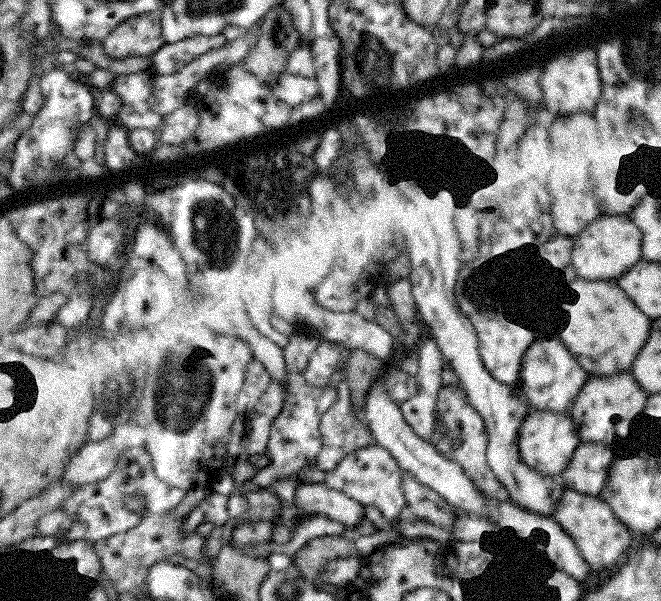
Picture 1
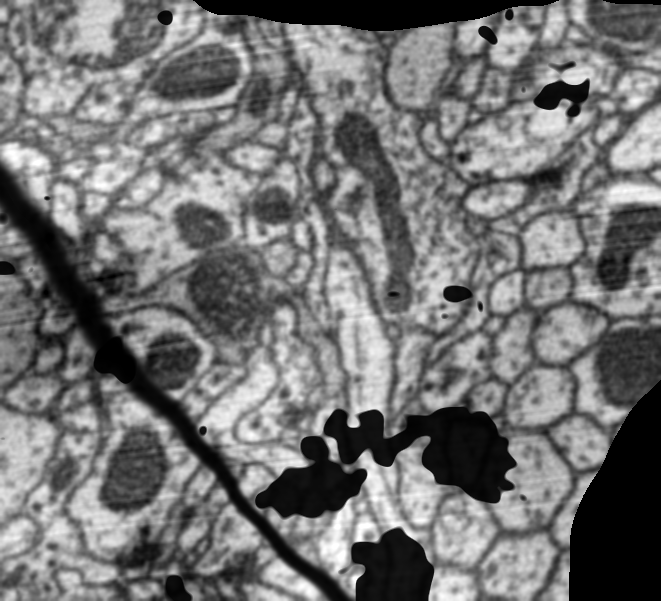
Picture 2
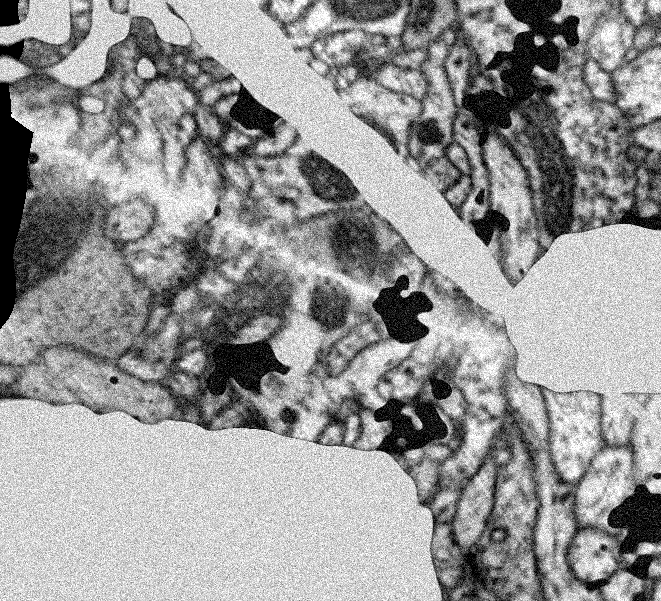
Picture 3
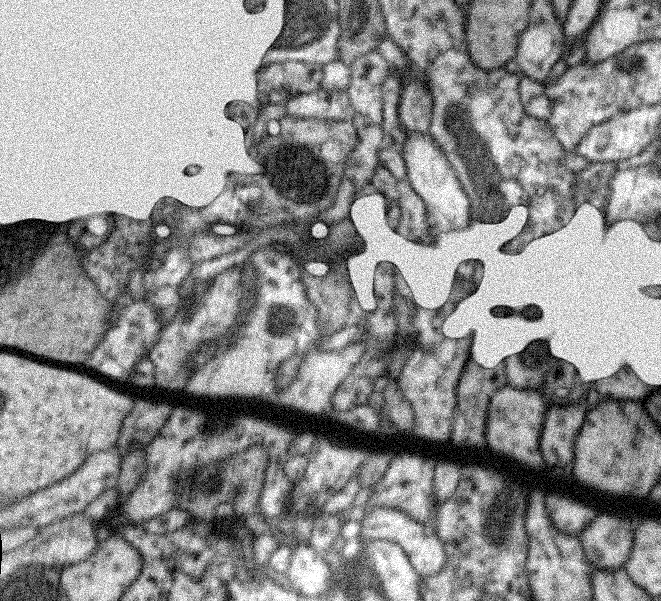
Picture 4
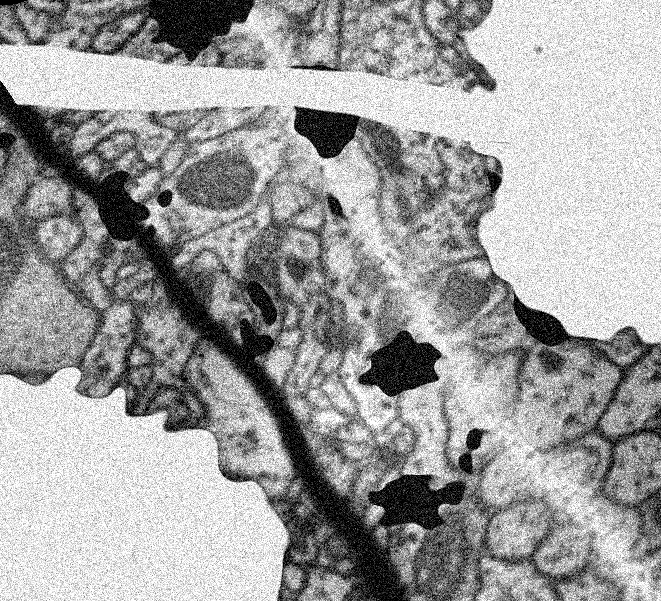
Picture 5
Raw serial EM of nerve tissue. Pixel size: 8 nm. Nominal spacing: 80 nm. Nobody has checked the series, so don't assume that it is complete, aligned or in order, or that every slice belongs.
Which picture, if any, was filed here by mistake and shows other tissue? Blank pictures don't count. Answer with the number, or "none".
none

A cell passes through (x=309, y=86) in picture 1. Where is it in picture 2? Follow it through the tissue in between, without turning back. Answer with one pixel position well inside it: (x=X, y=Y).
(x=256, y=157)

